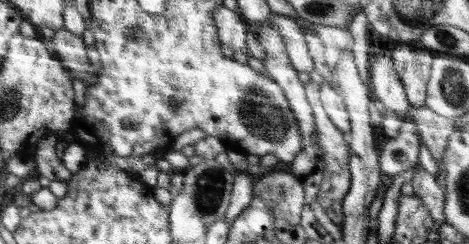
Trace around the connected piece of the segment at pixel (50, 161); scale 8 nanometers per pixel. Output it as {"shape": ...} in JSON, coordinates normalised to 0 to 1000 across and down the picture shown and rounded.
{"shape":[[[115,553],[85,570],[79,586],[79,619],[70,631],[70,652],[83,721],[94,721],[107,742],[145,742],[156,709],[119,639],[122,582],[124,566]]]}

